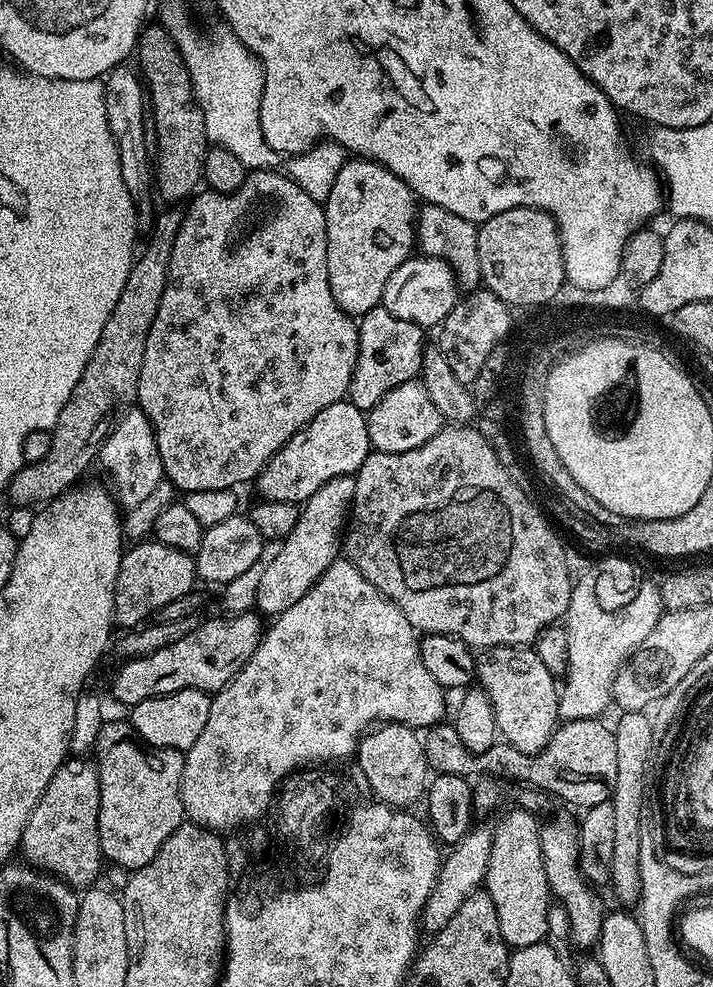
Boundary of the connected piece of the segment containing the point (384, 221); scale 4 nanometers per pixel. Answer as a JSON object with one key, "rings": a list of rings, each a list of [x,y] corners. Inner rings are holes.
{"rings":[[[348,158],[322,207],[326,218],[326,266],[334,302],[353,318],[365,316],[371,308],[381,307],[390,274],[417,247],[418,197],[402,178],[375,160]]]}

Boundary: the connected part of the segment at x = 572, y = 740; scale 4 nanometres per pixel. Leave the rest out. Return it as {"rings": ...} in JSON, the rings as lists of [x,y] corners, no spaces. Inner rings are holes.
{"rings":[[[593,718],[591,720],[570,720],[565,719],[552,733],[548,744],[542,751],[529,755],[526,752],[519,752],[514,745],[507,742],[497,743],[494,749],[494,756],[500,759],[504,772],[512,780],[529,780],[537,784],[544,792],[553,792],[560,800],[568,804],[577,804],[580,810],[593,808],[602,802],[611,800],[614,782],[618,778],[618,749],[614,747],[614,731],[603,724],[603,719]]]}

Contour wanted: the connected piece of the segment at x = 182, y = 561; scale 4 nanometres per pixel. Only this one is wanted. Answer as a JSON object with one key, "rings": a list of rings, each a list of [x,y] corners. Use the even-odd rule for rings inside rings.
{"rings":[[[155,538],[143,539],[131,545],[132,549],[125,551],[120,557],[120,569],[116,579],[116,602],[114,605],[115,615],[121,629],[132,630],[143,625],[149,618],[155,617],[162,606],[174,602],[174,598],[182,598],[187,592],[193,591],[198,584],[196,575],[196,562],[189,553],[182,550],[174,550],[166,546],[161,540]]]}

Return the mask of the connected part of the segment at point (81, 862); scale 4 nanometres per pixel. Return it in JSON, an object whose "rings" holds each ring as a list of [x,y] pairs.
{"rings":[[[91,759],[65,760],[26,822],[19,846],[19,851],[24,852],[23,859],[31,867],[57,876],[72,888],[93,887],[99,881],[96,879],[100,876],[100,864],[105,863],[98,834],[99,813],[100,776],[95,763]]]}

